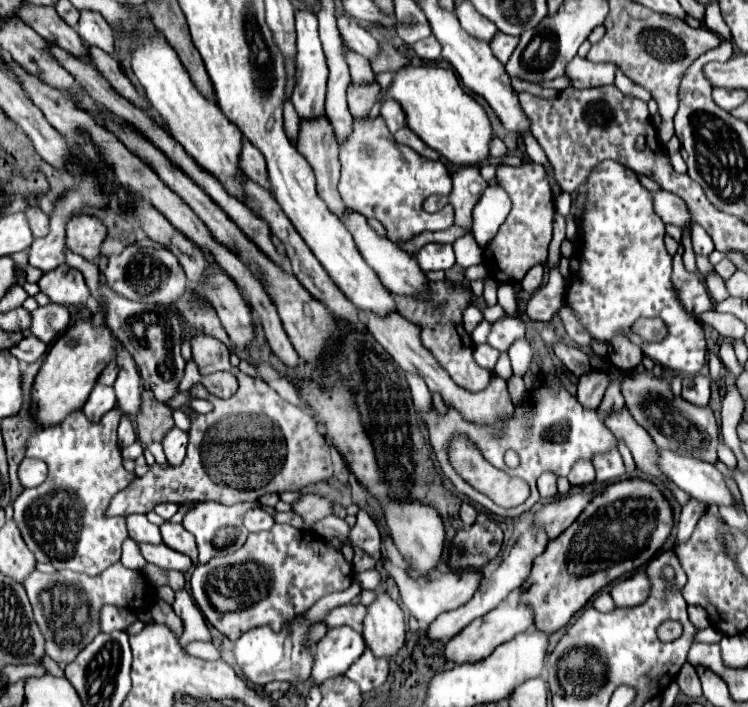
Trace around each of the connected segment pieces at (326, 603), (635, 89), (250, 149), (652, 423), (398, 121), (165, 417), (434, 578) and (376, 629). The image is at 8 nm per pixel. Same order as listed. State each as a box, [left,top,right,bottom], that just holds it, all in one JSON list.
[[307,580,362,623],[614,68,650,102],[240,140,268,188],[622,372,720,464],[380,100,406,132],[136,390,174,446],[382,537,484,626],[364,592,406,658]]

